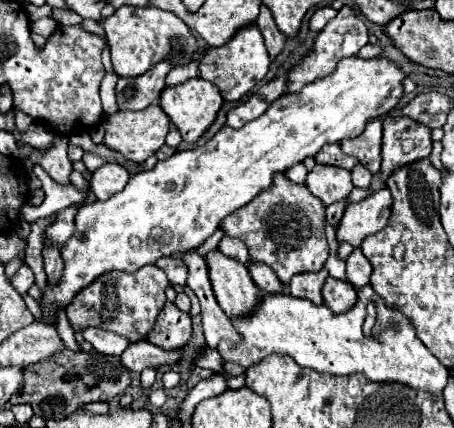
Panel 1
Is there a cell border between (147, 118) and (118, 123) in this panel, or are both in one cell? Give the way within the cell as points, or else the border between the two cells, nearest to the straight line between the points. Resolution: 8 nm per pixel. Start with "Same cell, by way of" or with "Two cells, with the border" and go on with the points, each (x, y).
Same cell, by way of (147, 121)

